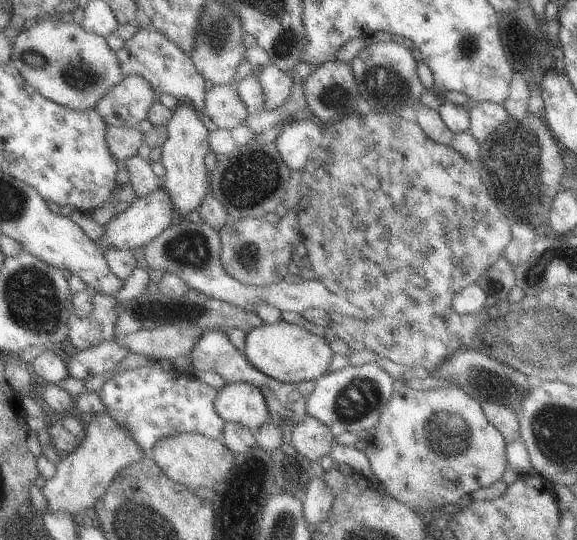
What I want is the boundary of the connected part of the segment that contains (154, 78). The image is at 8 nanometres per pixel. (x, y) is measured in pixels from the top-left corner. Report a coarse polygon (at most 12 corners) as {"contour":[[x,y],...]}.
{"contour":[[142,25],[116,51],[122,74],[205,115],[191,55]]}

